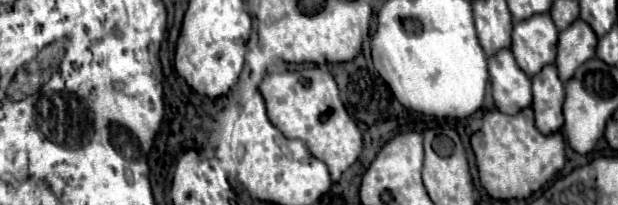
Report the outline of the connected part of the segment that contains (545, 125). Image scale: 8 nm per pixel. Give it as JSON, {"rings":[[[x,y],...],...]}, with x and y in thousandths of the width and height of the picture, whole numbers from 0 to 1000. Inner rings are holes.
{"rings":[[[880,322],[861,380],[861,537],[867,556],[867,624],[877,654],[900,654],[913,615],[909,507],[913,507],[913,410],[900,361],[900,322]]]}

